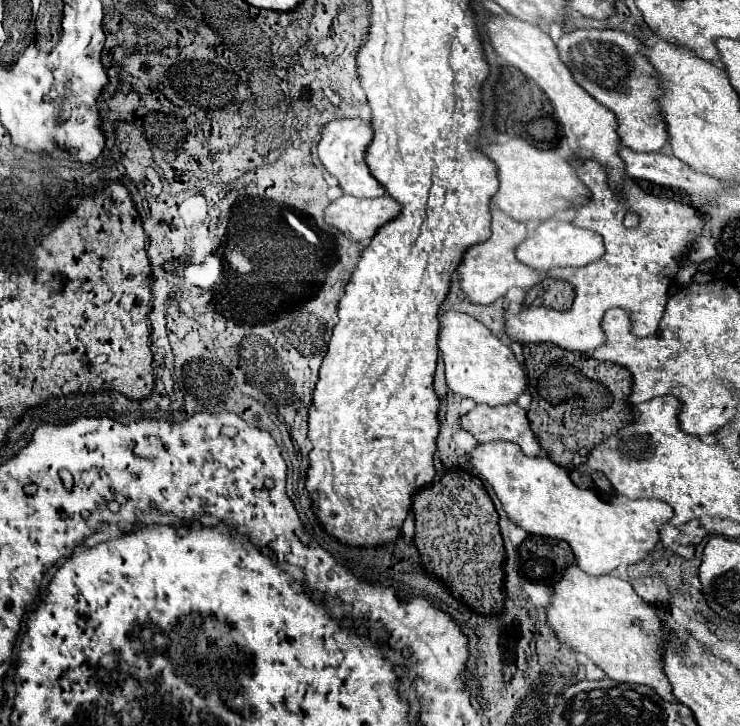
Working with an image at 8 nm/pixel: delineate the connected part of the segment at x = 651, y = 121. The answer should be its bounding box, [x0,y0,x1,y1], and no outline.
[557,29,669,151]

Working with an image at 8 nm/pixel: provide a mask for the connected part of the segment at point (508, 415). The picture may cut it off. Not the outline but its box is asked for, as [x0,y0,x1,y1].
[461,403,539,457]

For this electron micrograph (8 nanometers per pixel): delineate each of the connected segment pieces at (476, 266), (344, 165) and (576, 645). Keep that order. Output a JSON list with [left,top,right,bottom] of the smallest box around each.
[[455,209,539,305],[317,117,385,197],[545,565,673,699]]

